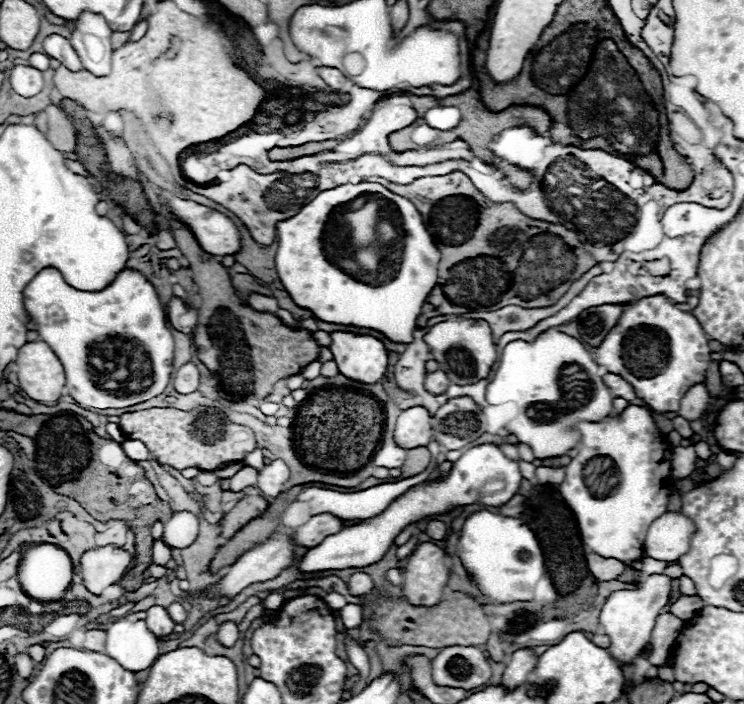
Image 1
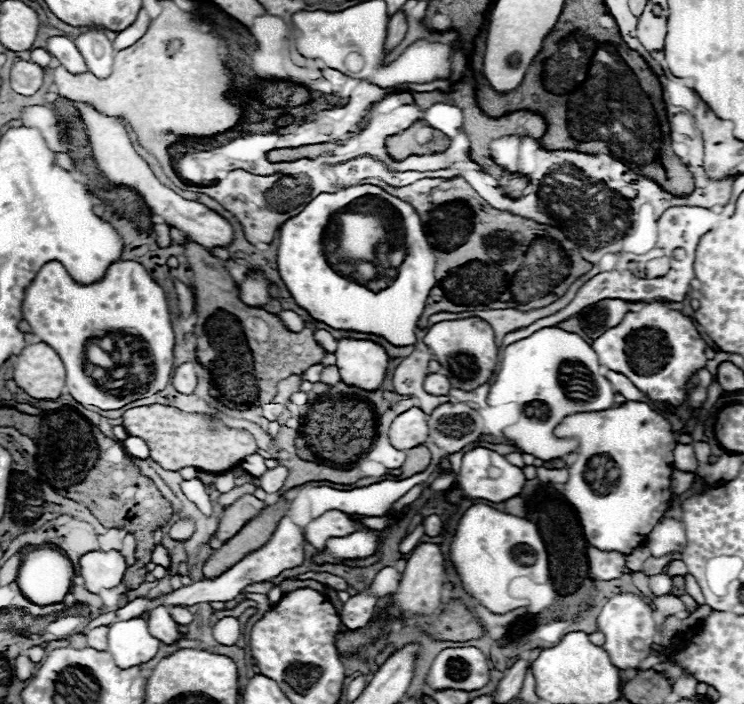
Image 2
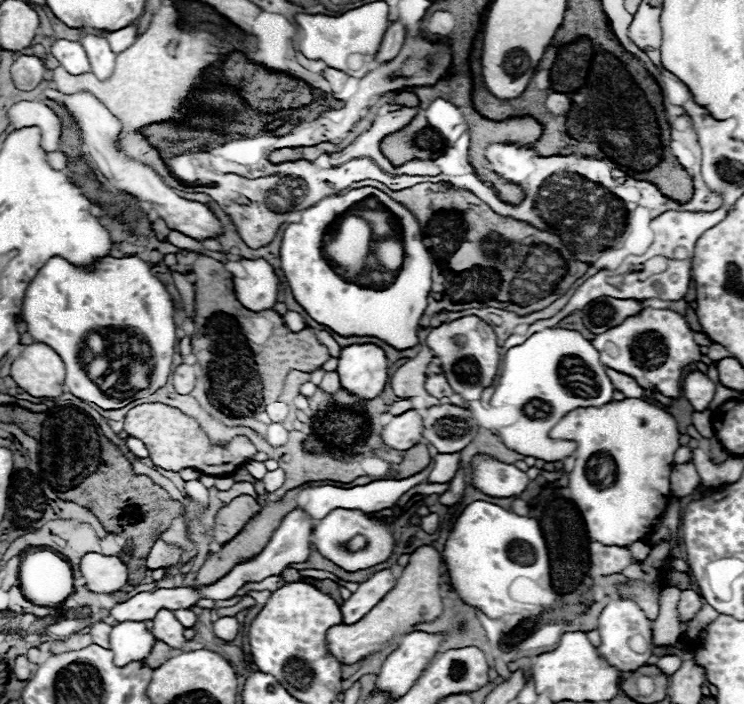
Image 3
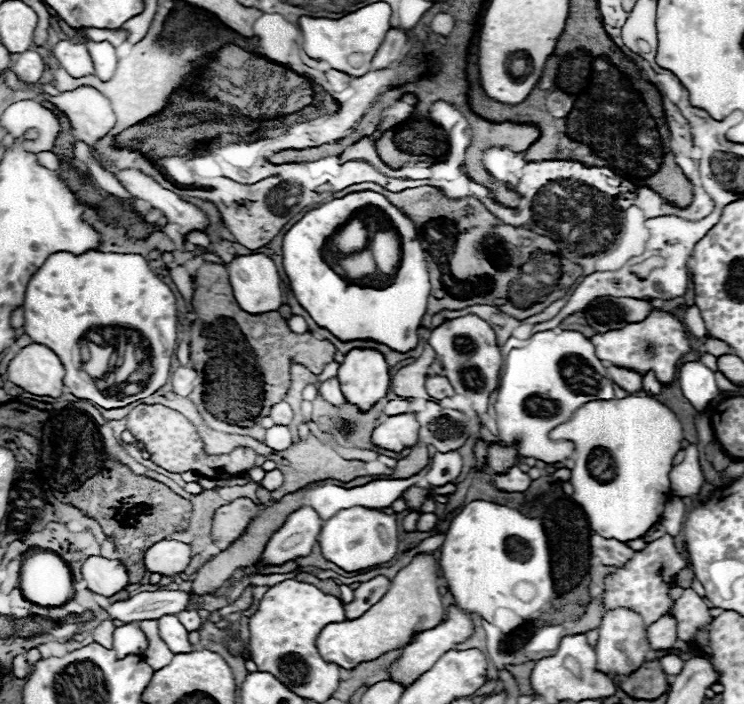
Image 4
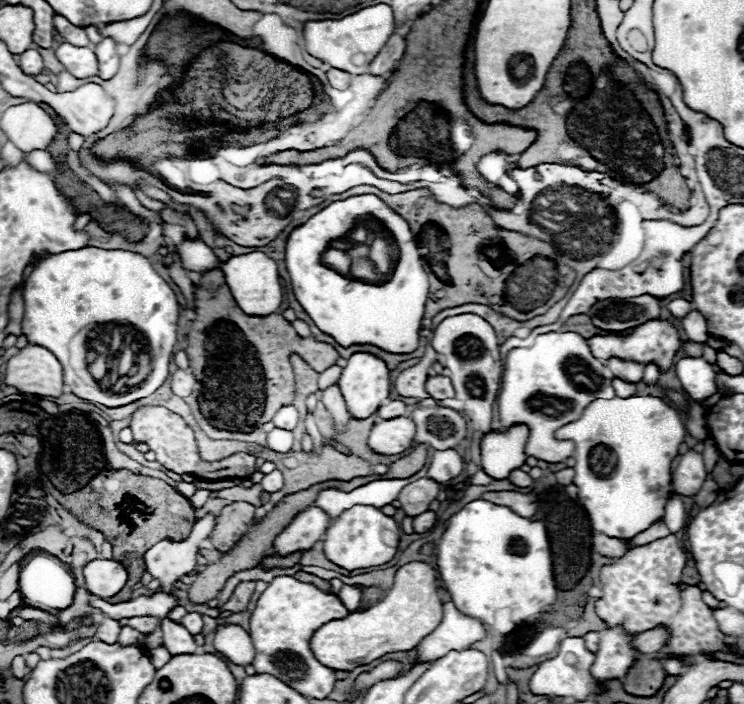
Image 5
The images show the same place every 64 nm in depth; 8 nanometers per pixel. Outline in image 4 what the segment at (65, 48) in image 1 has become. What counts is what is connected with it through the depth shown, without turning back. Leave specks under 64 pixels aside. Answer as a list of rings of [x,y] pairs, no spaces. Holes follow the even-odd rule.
[[[60,40],[54,46],[54,58],[60,62],[70,76],[90,76],[94,74],[94,62],[84,44],[72,44],[68,40]]]

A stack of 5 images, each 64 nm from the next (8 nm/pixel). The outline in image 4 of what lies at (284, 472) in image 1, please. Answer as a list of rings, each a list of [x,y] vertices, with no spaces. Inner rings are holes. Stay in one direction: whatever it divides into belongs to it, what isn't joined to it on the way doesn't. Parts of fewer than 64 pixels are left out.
[[[280,470],[266,472],[266,476],[264,476],[264,480],[260,482],[260,486],[262,486],[262,488],[266,488],[268,492],[272,492],[272,490],[278,490],[278,488],[282,486],[282,472],[280,472]]]

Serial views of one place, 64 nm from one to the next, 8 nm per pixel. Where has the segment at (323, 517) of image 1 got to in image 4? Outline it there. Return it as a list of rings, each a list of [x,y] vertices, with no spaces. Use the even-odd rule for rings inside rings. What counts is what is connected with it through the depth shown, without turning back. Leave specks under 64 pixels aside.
[[[362,506],[340,510],[336,516],[332,516],[330,520],[324,522],[324,526],[318,534],[318,544],[322,548],[324,558],[334,562],[342,570],[346,570],[346,572],[366,570],[366,568],[384,564],[396,556],[396,550],[398,550],[396,518],[388,516],[380,510],[362,508]]]

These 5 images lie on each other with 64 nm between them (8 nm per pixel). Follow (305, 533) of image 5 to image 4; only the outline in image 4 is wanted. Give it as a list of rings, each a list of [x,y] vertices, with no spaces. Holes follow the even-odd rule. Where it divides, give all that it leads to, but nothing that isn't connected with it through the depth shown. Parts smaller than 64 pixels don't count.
[[[302,506],[288,516],[284,526],[270,538],[262,560],[270,564],[284,564],[300,556],[308,556],[324,520],[310,506]]]

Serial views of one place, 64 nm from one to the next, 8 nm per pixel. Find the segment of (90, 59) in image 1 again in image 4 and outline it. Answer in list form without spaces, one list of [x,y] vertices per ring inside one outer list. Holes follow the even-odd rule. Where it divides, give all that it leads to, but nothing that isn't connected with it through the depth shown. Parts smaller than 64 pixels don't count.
[[[86,40],[86,46],[88,46],[90,56],[94,60],[94,74],[104,82],[110,80],[116,72],[116,64],[118,64],[118,56],[116,56],[114,46],[108,40],[104,40],[104,42]]]

